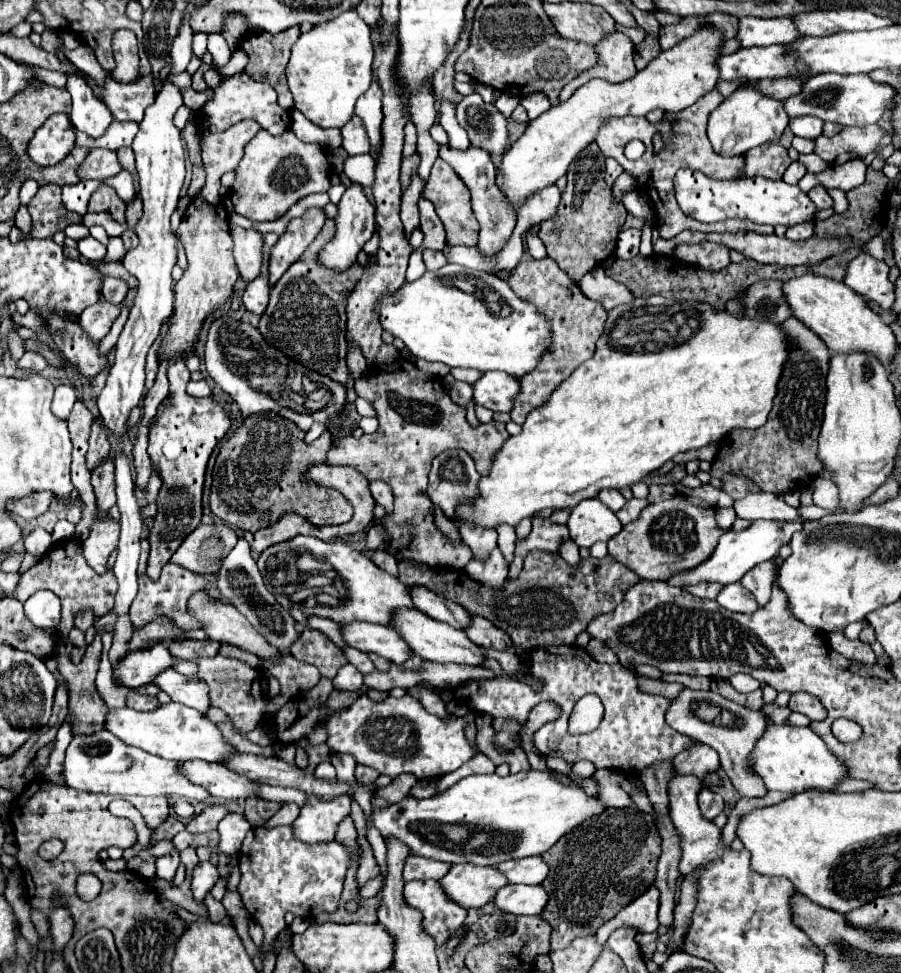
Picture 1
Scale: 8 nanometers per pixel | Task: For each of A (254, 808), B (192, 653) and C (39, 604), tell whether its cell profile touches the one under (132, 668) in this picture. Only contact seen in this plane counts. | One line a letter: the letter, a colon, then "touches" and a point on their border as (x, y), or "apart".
A: apart
B: touches (170, 651)
C: apart

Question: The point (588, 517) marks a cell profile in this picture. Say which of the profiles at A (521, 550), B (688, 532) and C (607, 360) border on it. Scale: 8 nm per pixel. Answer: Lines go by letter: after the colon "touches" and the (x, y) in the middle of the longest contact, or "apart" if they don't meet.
A: touches (568, 531)
B: touches (616, 535)
C: touches (582, 501)

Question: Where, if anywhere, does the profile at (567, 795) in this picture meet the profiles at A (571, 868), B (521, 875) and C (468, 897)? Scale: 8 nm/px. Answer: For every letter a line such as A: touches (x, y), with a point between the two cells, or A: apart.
A: touches (572, 830)
B: touches (517, 859)
C: touches (474, 864)

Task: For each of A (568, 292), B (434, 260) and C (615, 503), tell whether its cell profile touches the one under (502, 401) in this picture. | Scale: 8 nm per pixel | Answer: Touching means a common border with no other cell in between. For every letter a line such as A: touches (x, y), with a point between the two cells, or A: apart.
A: touches (517, 396)
B: apart
C: apart

